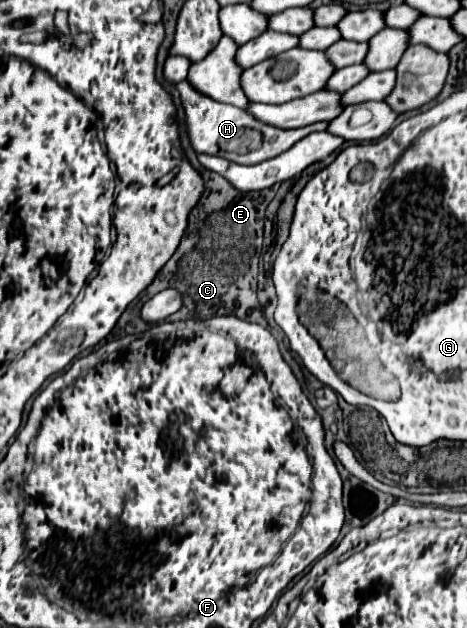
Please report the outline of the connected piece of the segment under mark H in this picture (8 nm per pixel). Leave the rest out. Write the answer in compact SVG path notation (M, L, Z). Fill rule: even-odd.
M182 80L178 84L178 92L180 92L182 104L186 110L186 124L188 124L188 134L190 134L190 142L192 142L194 150L198 154L200 152L216 154L216 156L228 158L230 162L238 162L238 164L264 162L268 158L274 158L274 156L290 150L304 136L328 128L328 122L316 122L316 124L310 124L304 128L294 128L294 130L282 130L282 128L264 124L264 122L256 120L248 110L236 108L232 104L222 104L222 102L216 102L216 100L204 96L188 80Z

